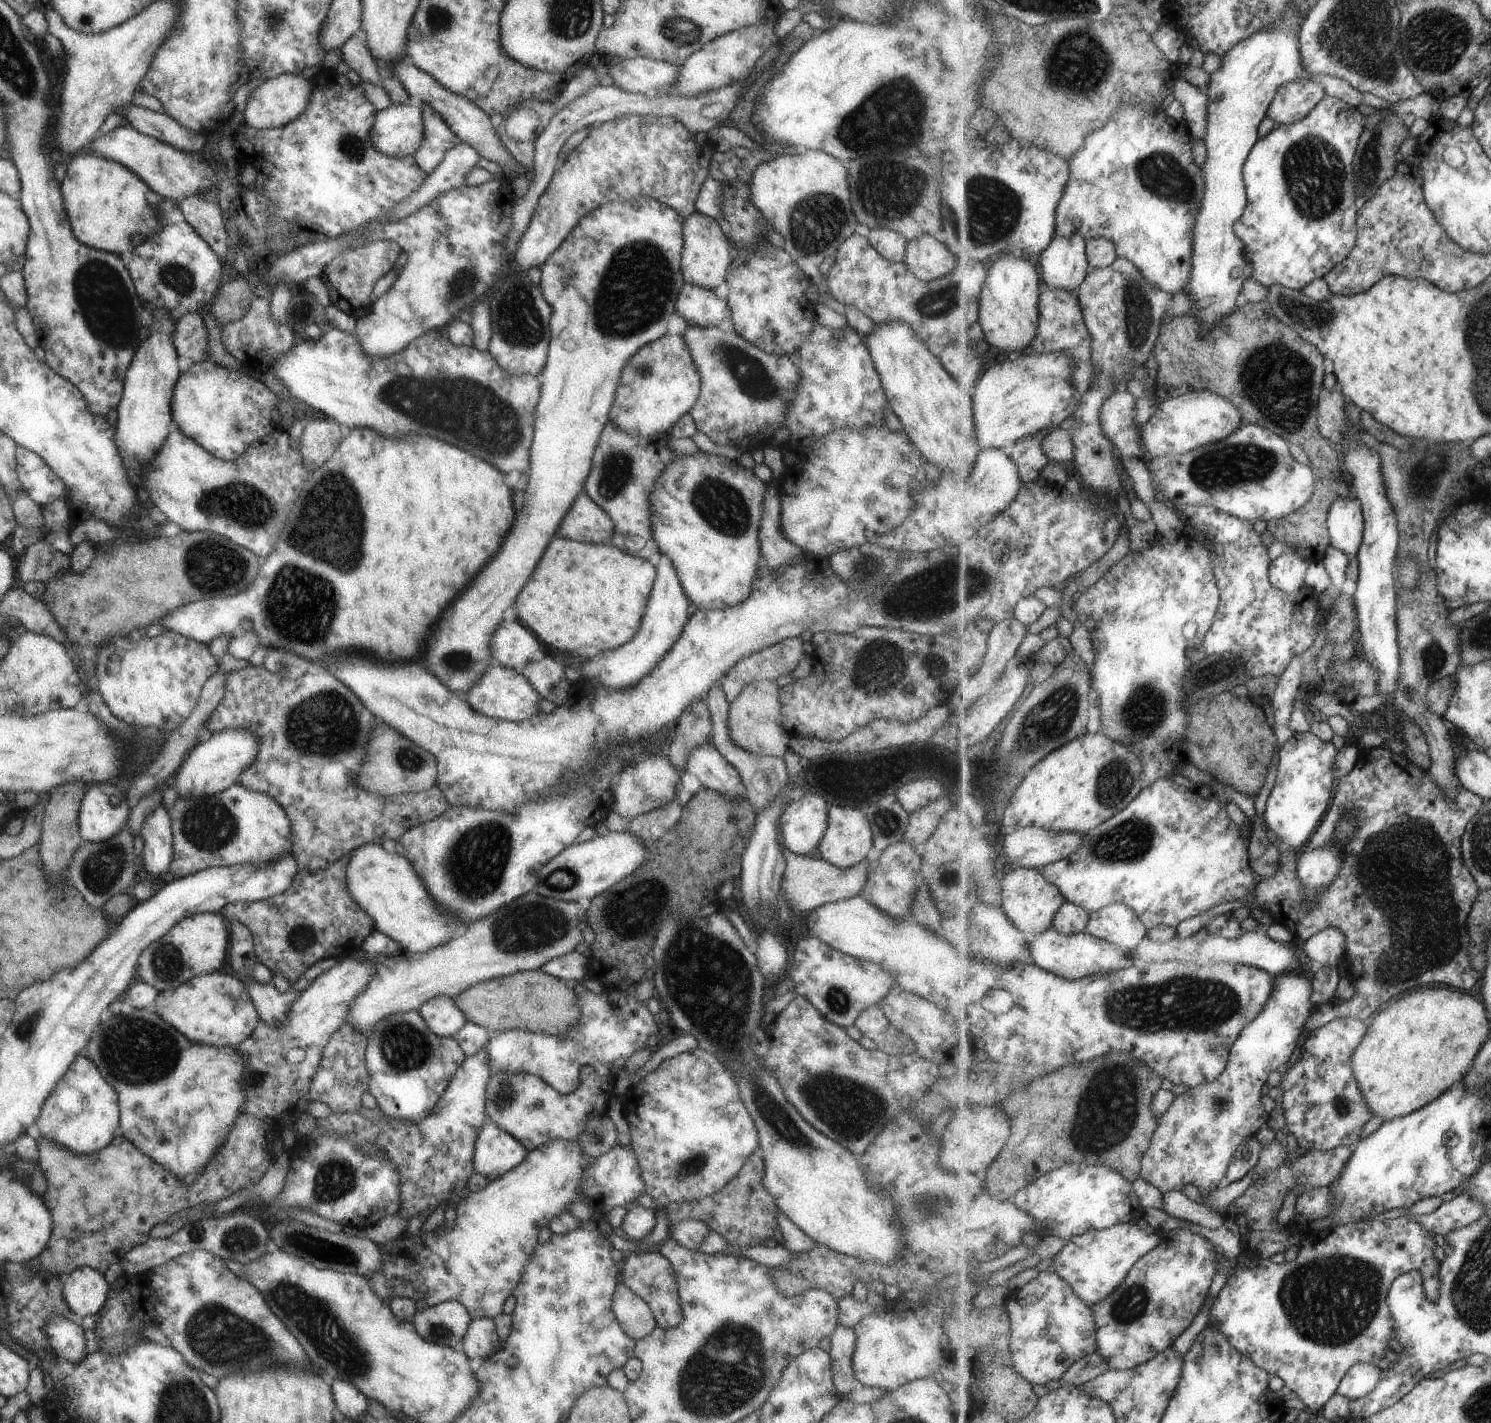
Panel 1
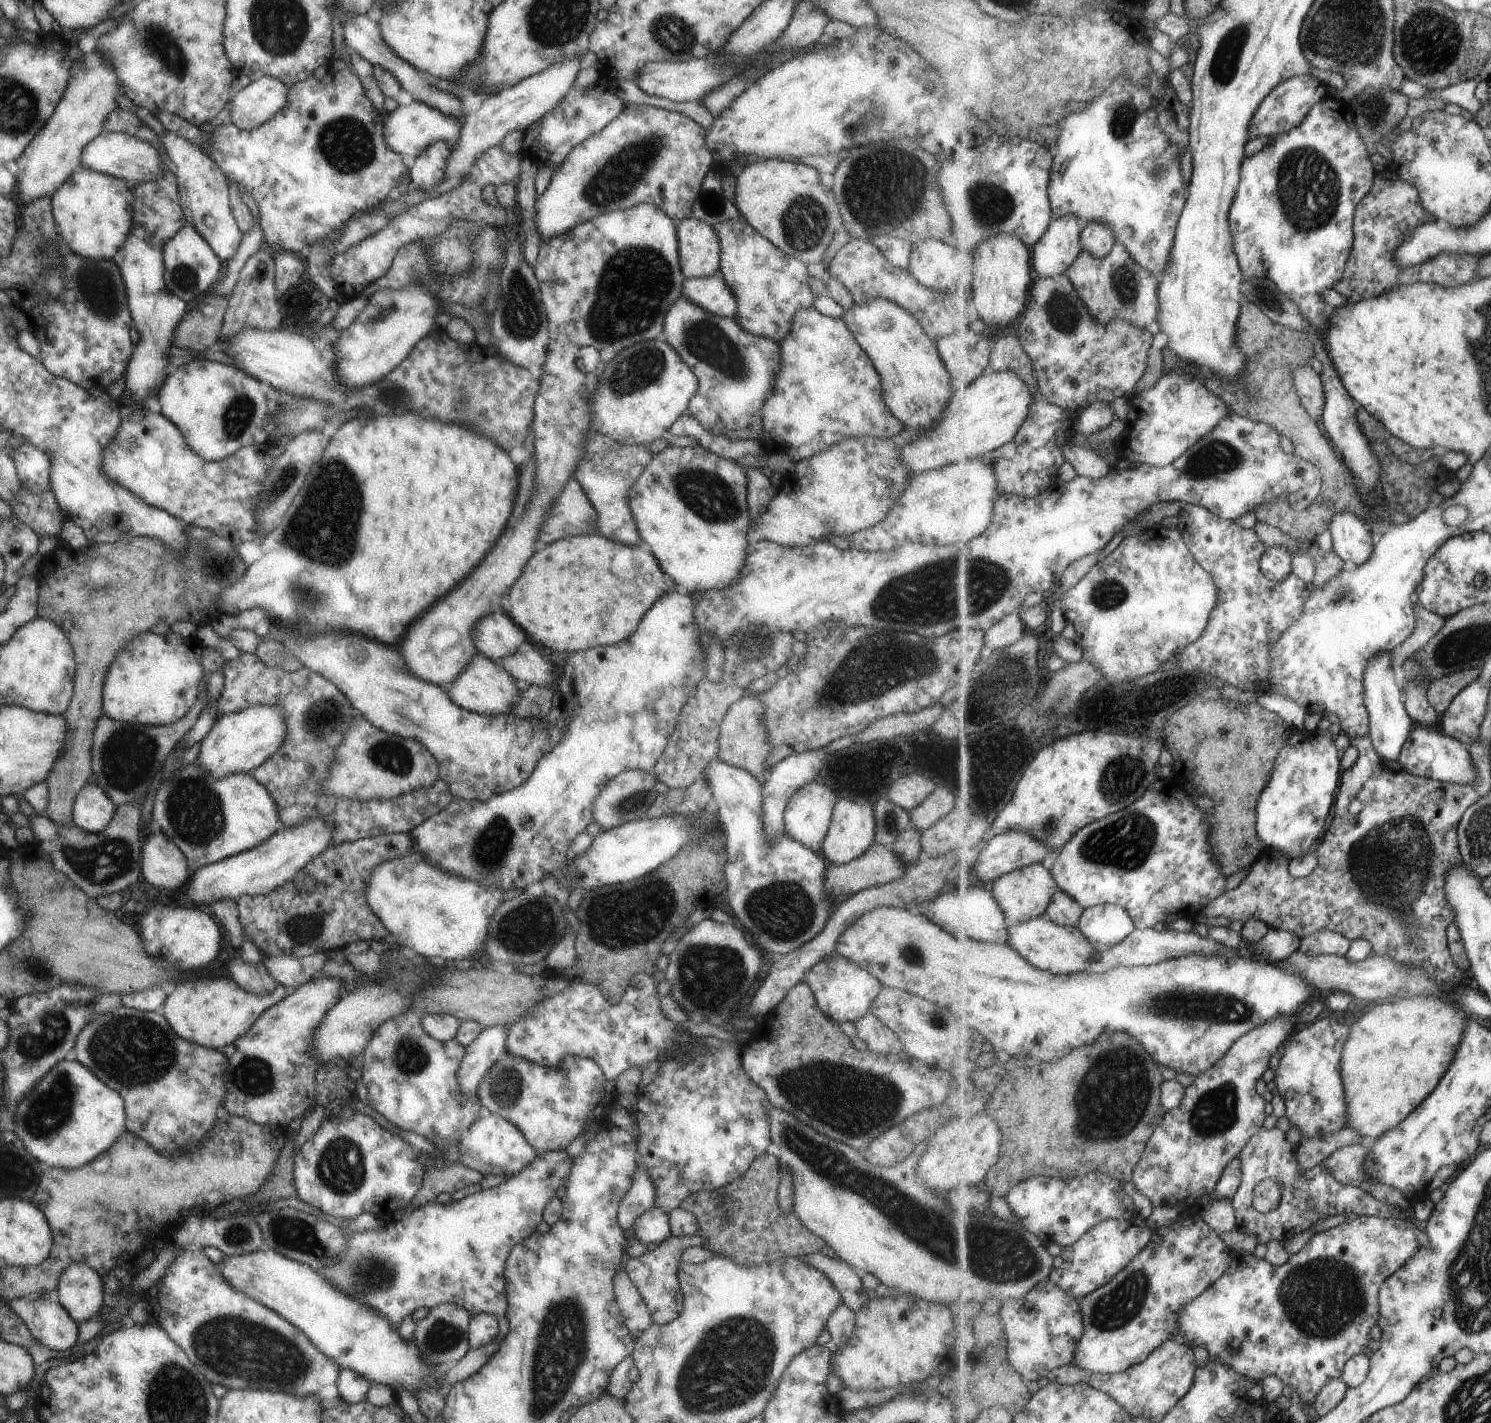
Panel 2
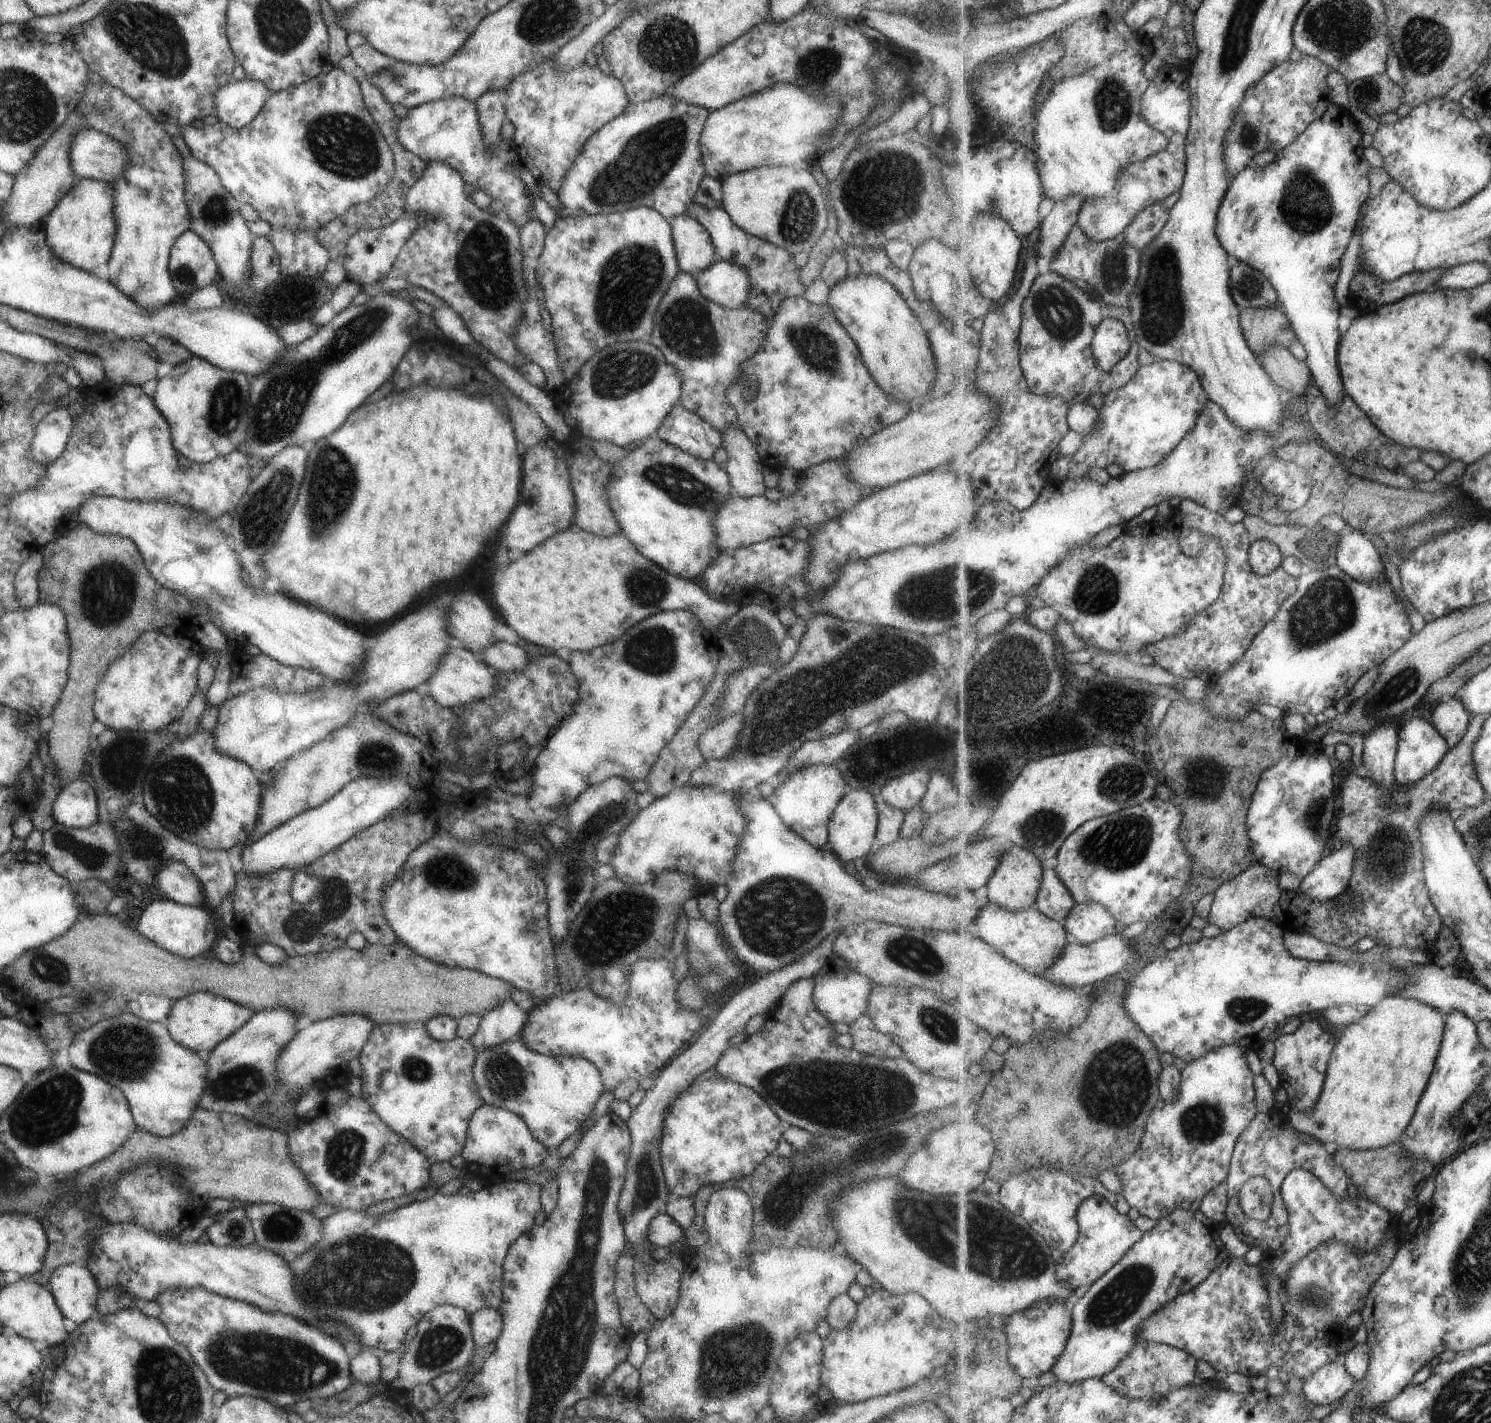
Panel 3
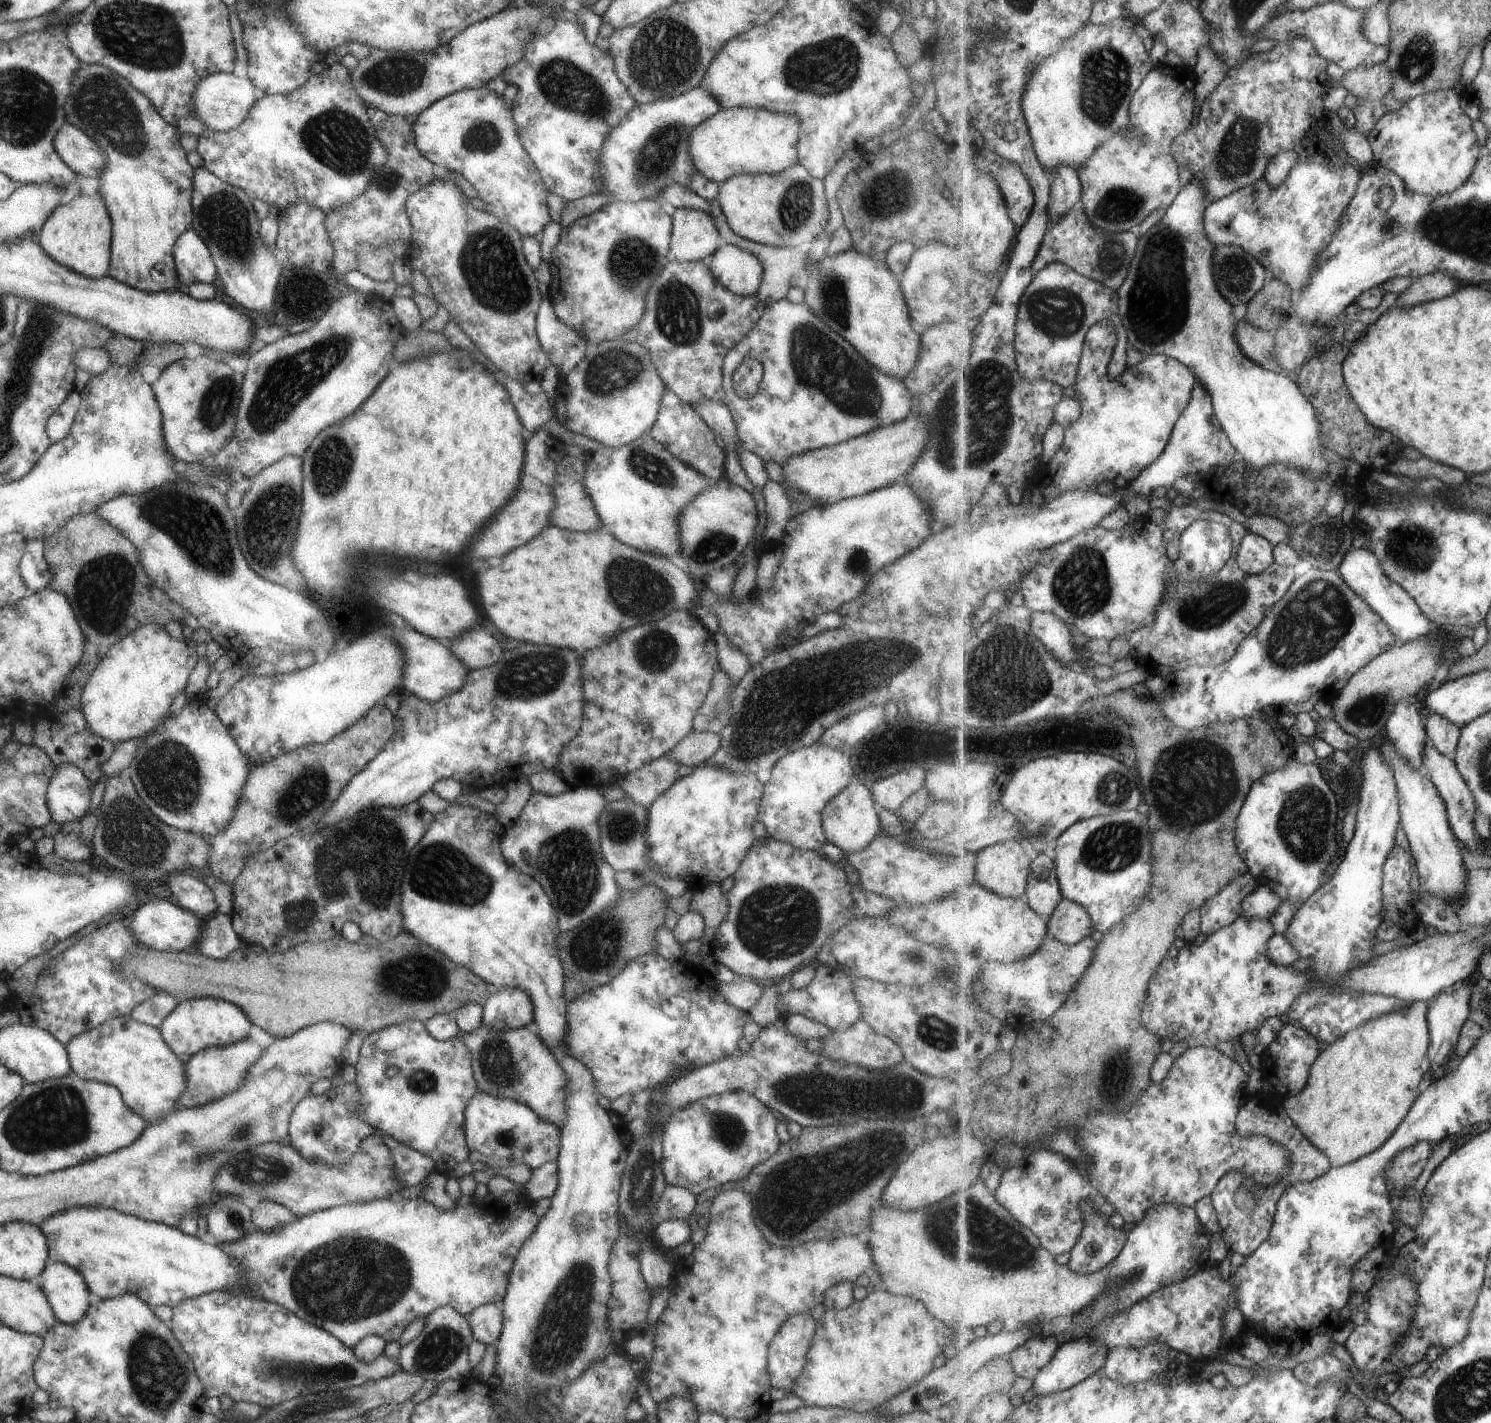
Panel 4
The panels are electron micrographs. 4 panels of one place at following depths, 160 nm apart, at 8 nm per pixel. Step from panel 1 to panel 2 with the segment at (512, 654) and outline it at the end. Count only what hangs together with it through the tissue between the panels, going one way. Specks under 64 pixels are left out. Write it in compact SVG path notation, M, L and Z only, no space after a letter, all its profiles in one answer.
M490 611L475 622L471 642L476 653L497 663L503 656L516 652L517 646L527 642L527 638L505 613Z

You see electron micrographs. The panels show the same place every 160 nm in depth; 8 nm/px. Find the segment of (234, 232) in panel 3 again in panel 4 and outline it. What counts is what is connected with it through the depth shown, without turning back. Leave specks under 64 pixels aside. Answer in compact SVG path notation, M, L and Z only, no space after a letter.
M204 167L193 170L191 190L192 222L190 228L203 240L211 256L216 276L221 279L221 285L229 299L247 310L267 310L273 302L276 285L278 284L281 267L275 261L271 248L263 246L259 238L259 221L253 210L252 200L245 196L241 188L236 188L219 180Z

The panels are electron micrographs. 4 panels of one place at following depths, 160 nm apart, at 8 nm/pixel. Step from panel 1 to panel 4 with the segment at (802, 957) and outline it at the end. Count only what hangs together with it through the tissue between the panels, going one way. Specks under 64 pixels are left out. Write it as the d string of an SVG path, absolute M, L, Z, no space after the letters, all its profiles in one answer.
M821 964L815 969L813 979L805 988L789 988L787 992L775 998L774 1005L779 1016L783 1018L799 1014L812 1022L823 1024L831 1031L843 1031L860 1019L859 1006L851 988L852 977L843 973L841 969Z

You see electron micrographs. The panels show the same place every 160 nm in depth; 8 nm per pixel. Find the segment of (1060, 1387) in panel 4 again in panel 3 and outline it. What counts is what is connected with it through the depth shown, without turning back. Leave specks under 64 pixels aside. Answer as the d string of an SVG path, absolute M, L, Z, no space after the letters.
M1178 1208L1162 1218L1154 1229L1144 1232L1143 1238L1109 1272L1094 1282L1072 1308L1072 1333L1065 1352L1052 1370L1059 1381L1083 1382L1102 1378L1115 1370L1141 1341L1145 1341L1141 1334L1143 1323L1179 1295L1191 1292L1205 1282L1220 1265L1225 1256L1225 1243L1220 1237L1221 1227L1201 1210Z

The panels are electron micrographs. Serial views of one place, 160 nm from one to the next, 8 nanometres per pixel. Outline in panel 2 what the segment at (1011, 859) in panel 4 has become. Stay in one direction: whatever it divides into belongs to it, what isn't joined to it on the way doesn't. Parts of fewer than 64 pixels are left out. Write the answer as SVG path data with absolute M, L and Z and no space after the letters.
M1039 862L1008 873L995 880L989 888L1006 916L1007 925L1013 926L1013 924L1019 924L1019 922L1031 920L1031 918L1044 916L1047 908L1050 908L1051 898L1057 892L1058 885L1053 874Z

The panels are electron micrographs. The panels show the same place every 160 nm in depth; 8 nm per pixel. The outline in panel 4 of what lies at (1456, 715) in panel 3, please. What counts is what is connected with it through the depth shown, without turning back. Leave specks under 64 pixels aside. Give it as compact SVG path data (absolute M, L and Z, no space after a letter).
M1430 713L1426 719L1428 740L1448 758L1457 757L1462 728L1443 716Z

